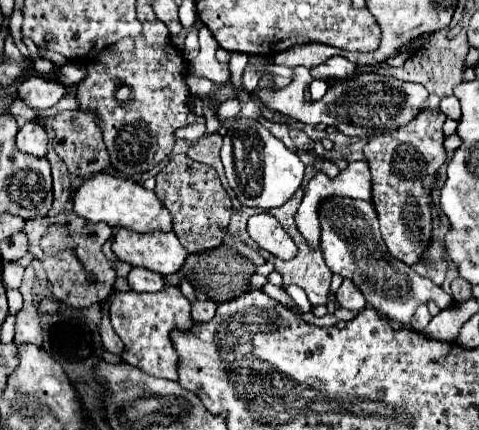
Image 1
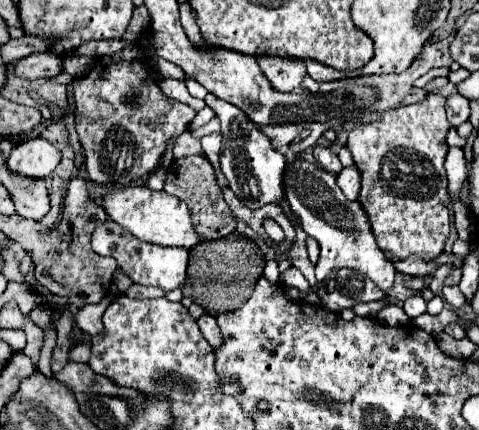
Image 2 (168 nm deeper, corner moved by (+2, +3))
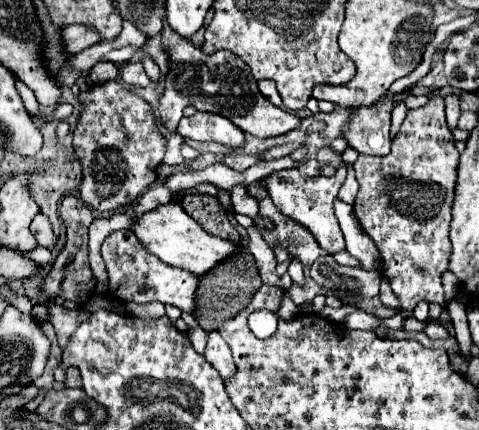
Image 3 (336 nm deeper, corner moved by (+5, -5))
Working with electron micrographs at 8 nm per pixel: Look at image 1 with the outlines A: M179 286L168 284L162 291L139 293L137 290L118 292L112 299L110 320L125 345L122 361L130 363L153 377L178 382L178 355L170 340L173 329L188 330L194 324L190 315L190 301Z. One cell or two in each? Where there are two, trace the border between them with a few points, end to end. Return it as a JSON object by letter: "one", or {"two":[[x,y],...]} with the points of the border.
{"A":"one"}

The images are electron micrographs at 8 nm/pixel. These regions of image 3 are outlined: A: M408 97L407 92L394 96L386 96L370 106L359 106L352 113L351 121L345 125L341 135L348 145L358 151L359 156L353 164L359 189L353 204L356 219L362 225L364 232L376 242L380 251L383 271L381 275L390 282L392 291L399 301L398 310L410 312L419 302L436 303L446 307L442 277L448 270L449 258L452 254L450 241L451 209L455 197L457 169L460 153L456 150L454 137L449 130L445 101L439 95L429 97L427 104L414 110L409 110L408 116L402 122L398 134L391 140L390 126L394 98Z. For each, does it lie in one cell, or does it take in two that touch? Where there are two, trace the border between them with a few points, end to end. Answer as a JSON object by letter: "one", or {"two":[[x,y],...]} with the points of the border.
{"A":{"two":[[391,140],[389,152],[385,155],[359,154]]}}

